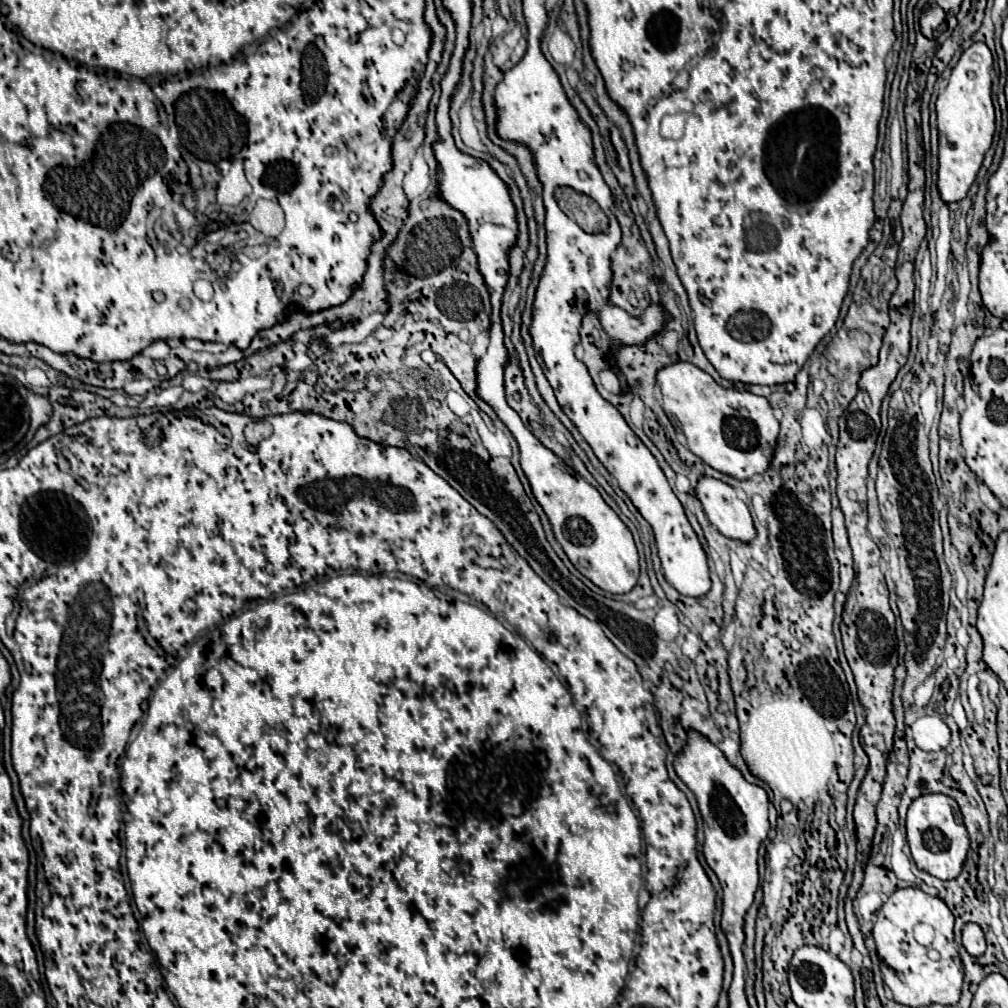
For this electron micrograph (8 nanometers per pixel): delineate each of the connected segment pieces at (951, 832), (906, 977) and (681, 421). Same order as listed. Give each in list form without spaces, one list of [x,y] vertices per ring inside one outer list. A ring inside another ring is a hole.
[[[920,795],[918,799],[914,799],[912,805],[908,807],[906,833],[912,857],[920,871],[926,871],[944,881],[958,877],[970,847],[970,837],[962,823],[962,813],[958,809],[958,803],[952,797]]]
[[[918,887],[896,889],[888,897],[888,901],[880,907],[872,935],[876,941],[878,957],[882,961],[880,963],[882,979],[890,987],[896,1003],[908,1005],[908,1007],[922,1007],[930,1003],[940,1003],[940,1005],[958,1003],[964,967],[954,943],[952,929],[954,929],[954,915],[948,909],[948,905],[940,897],[928,895]],[[916,923],[928,923],[934,927],[936,931],[934,949],[940,953],[938,961],[928,959],[926,955],[928,949],[918,945],[910,933],[904,935],[904,931],[912,931]]]
[[[688,361],[662,367],[660,373],[656,373],[656,383],[662,389],[662,407],[668,419],[676,431],[686,437],[688,449],[704,463],[736,479],[750,479],[768,469],[776,447],[778,421],[764,397],[748,391],[724,389],[708,373]]]

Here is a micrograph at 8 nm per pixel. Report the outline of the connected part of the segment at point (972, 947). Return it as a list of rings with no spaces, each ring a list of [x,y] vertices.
[[[974,923],[964,925],[964,929],[962,929],[962,945],[966,947],[966,951],[968,951],[972,957],[984,955],[984,951],[986,951],[986,941],[984,941],[982,929],[980,929],[978,925],[974,925]]]

